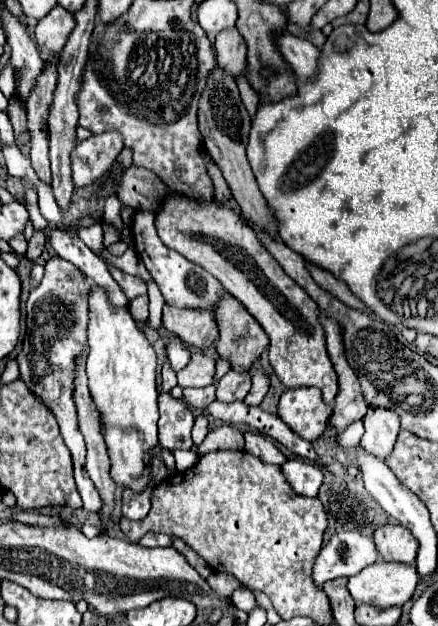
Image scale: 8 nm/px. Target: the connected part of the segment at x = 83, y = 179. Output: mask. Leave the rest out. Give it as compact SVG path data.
M118 132L94 134L88 140L82 140L70 154L74 186L84 188L104 176L116 162L122 148L124 144Z

